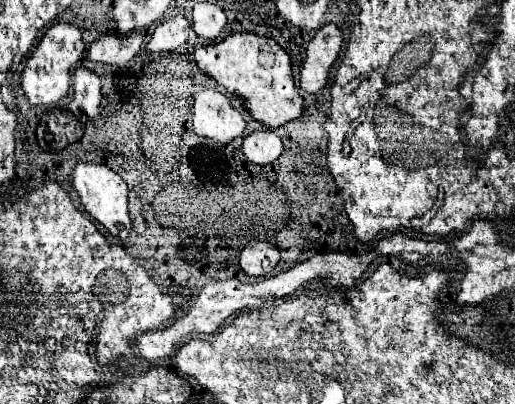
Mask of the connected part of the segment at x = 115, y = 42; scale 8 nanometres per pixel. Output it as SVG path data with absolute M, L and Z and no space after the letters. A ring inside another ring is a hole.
M104 35L96 39L88 49L88 59L106 65L124 65L130 61L142 45L142 35Z

